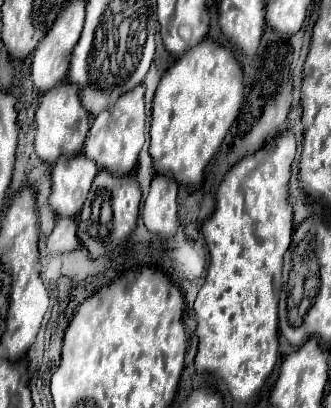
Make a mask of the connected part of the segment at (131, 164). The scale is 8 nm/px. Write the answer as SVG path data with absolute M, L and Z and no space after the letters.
M137 85L129 93L121 95L113 109L105 109L99 113L87 133L85 155L95 161L101 169L109 169L109 173L131 173L137 165L139 151L145 143L145 103L143 103L145 87Z

